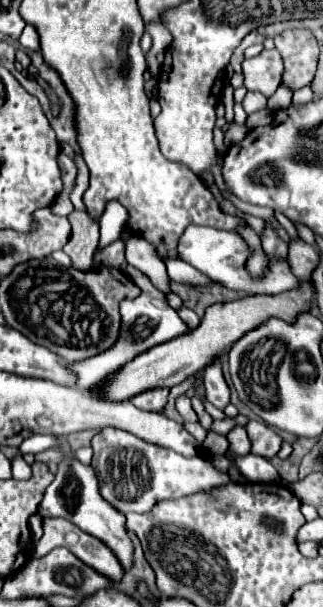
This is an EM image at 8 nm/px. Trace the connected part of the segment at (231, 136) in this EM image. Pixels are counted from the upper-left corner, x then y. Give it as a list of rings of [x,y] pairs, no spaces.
[[[231,121],[229,127],[227,127],[227,131],[225,131],[225,145],[231,147],[231,145],[239,143],[239,141],[245,137],[245,133],[247,133],[247,127],[237,125],[235,121]]]

